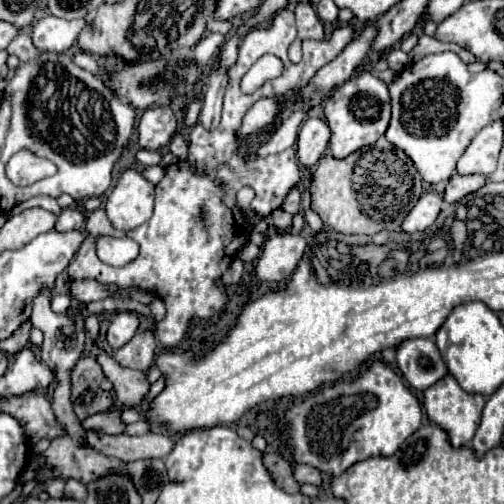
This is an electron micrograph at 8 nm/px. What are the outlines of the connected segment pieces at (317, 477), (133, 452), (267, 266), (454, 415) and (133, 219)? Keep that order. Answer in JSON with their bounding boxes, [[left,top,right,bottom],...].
[[294,463,322,485],[84,429,174,461],[256,235,306,281],[424,373,486,445],[106,169,154,229]]

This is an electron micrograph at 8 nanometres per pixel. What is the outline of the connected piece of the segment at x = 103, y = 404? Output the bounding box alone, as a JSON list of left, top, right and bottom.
[72,355,112,419]

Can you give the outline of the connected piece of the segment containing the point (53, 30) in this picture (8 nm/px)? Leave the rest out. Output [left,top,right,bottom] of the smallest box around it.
[32,15,86,53]

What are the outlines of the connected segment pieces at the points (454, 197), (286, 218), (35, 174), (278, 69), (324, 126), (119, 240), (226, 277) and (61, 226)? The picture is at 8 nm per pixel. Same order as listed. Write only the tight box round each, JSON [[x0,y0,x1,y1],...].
[[444,173,490,203],[272,211,292,231],[6,149,56,185],[240,55,284,93],[298,119,330,167],[96,235,138,267],[222,258,242,287],[56,207,86,231]]

